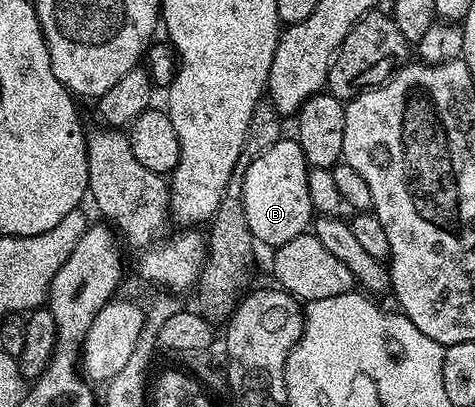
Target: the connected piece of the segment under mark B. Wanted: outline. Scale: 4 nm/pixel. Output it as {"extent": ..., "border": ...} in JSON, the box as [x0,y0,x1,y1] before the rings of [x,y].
{"extent":[242,139,315,243],"border":[[[294,139],[272,143],[272,147],[248,167],[248,175],[242,180],[242,198],[244,215],[248,215],[248,227],[255,242],[281,243],[296,239],[311,228],[315,210],[309,201],[309,173],[304,151]]]}

